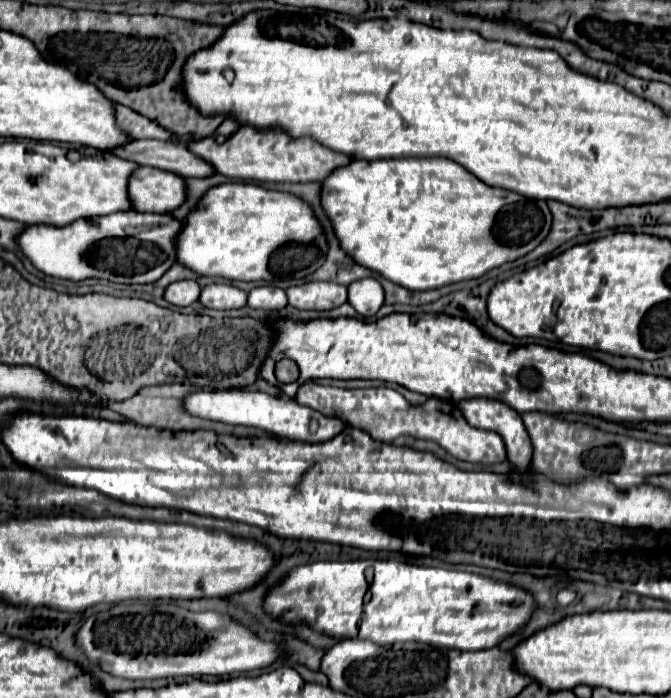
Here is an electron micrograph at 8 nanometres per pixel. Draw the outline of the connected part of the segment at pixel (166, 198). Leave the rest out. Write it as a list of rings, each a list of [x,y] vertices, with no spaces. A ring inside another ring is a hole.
[[[141,166],[129,180],[129,196],[137,212],[173,212],[187,198],[183,176]]]

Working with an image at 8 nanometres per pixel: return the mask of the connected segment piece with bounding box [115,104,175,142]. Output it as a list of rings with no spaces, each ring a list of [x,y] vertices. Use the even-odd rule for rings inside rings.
[[[115,104],[117,110],[117,124],[121,130],[125,130],[133,138],[155,138],[155,140],[175,140],[169,132],[163,132],[153,120],[147,120],[145,116],[139,116],[137,112],[131,112],[131,108],[123,108]]]

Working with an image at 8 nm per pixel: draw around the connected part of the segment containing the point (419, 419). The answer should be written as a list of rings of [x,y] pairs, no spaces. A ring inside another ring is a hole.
[[[305,382],[303,386],[299,386],[295,402],[321,412],[323,416],[335,416],[353,428],[361,428],[361,430],[369,432],[369,436],[373,440],[393,442],[397,436],[409,434],[415,438],[435,440],[451,456],[455,456],[459,460],[481,462],[481,464],[495,464],[495,462],[505,460],[503,438],[497,432],[473,428],[465,420],[461,410],[453,402],[447,402],[447,400],[429,398],[421,406],[411,406],[399,392],[395,392],[393,388],[387,388],[387,386],[345,390],[345,388],[333,388],[333,386],[321,386],[315,382]]]

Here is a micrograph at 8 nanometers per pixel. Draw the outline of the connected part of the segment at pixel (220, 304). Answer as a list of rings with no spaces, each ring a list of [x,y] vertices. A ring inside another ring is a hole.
[[[209,284],[203,288],[199,300],[205,308],[231,310],[231,308],[243,308],[247,304],[247,294],[231,284]]]

